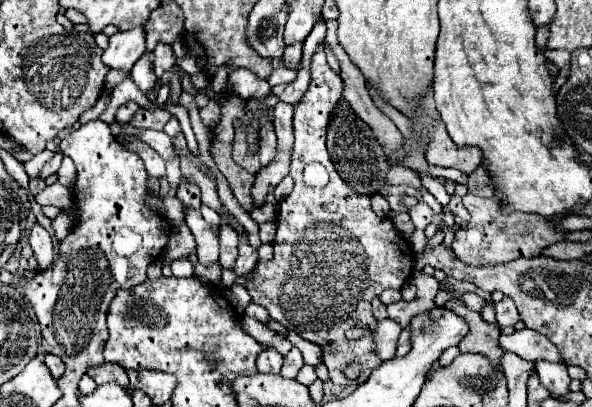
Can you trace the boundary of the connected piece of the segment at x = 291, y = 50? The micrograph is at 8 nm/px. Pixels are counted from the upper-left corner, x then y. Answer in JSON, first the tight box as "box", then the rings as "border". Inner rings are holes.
{"box":[282,42,300,70],"border":[[[294,42],[294,44],[286,46],[286,50],[284,50],[284,56],[282,56],[282,58],[286,60],[286,66],[288,66],[288,68],[294,68],[294,70],[296,70],[298,60],[300,60],[300,54],[298,54],[298,42]]]}

